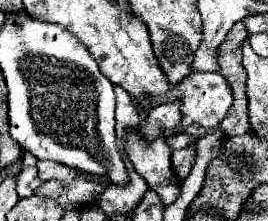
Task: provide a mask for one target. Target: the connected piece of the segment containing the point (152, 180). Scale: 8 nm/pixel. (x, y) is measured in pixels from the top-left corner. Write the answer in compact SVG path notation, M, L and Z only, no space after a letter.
M136 129L128 135L126 151L136 171L164 199L166 205L174 203L180 197L182 185L172 171L172 149L164 139L154 139L148 145Z

